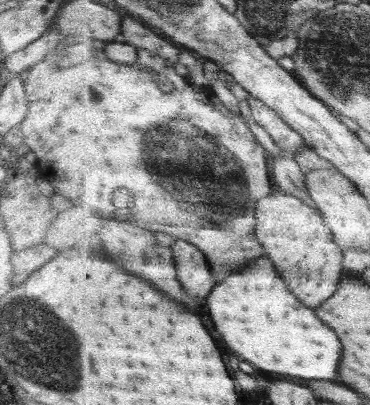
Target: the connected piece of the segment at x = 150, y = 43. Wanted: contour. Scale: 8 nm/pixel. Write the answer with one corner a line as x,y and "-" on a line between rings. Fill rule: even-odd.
125,16
123,21
122,40
135,45
139,49
149,49
151,52
161,53
165,58
178,60
181,56
181,50
161,38
157,32
151,29
151,26
145,26
132,17

